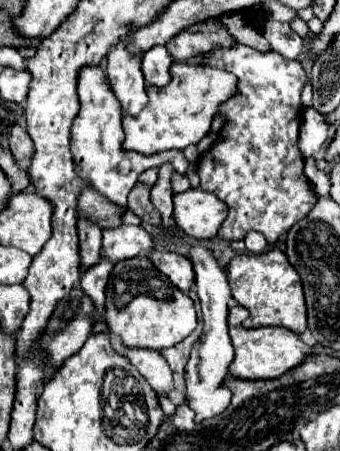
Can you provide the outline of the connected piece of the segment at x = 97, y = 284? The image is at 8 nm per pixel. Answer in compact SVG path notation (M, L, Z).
M101 257L101 261L97 265L93 265L93 269L87 269L83 271L81 275L81 289L93 299L97 311L93 315L93 321L97 323L101 319L101 311L103 311L103 303L105 303L105 285L107 285L107 279L109 279L109 273L111 273L111 267L115 263L113 261L105 261L105 257Z

